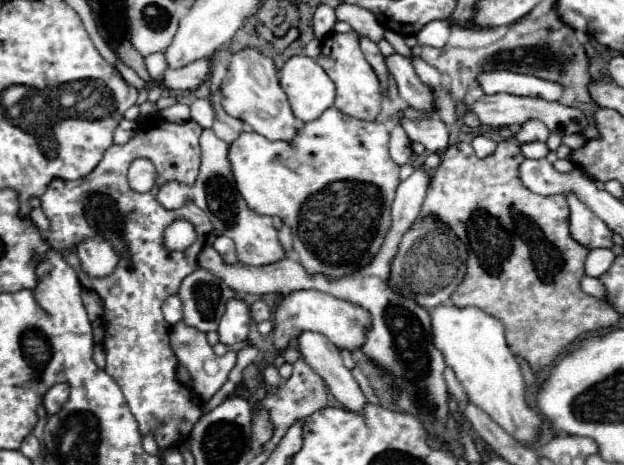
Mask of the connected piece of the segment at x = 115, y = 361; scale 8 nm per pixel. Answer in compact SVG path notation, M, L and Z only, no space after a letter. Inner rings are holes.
M161 119L161 121L139 125L135 131L137 133L131 137L129 143L111 145L105 151L101 163L97 165L97 169L93 173L89 173L87 177L81 177L77 181L55 179L55 181L51 181L51 185L47 187L47 191L39 199L41 199L41 209L43 209L45 217L49 219L49 231L47 231L49 245L55 251L67 251L65 261L75 269L81 285L89 291L99 293L99 297L105 301L103 323L109 323L109 325L105 325L105 355L107 355L105 371L109 375L113 375L113 379L117 379L117 383L119 383L119 387L121 387L121 391L123 391L123 395L125 395L125 399L131 407L131 413L139 421L141 433L153 433L159 449L169 449L169 447L177 447L183 439L187 439L195 421L203 413L203 409L201 409L203 401L191 387L181 385L175 377L177 357L175 357L175 353L171 353L171 345L169 345L169 337L167 337L169 325L163 321L161 305L169 295L177 293L183 277L187 277L189 273L199 269L197 255L203 249L207 235L213 231L213 225L197 205L187 203L181 209L169 211L169 209L161 207L159 201L155 199L157 189L163 183L175 179L175 181L191 185L191 181L195 181L195 177L199 175L199 133L201 133L201 127L195 121L169 123L169 121ZM139 157L149 159L157 169L155 187L147 193L137 193L127 185L127 169ZM175 219L187 219L197 229L197 241L183 253L173 253L173 251L167 251L163 247L163 231ZM93 235L107 237L107 241L111 241L115 245L115 251L121 255L121 261L119 261L119 265L117 265L117 269L111 277L105 277L105 279L87 277L87 273L83 273L83 269L79 265L75 245L79 241L83 241L85 237L93 237Z

